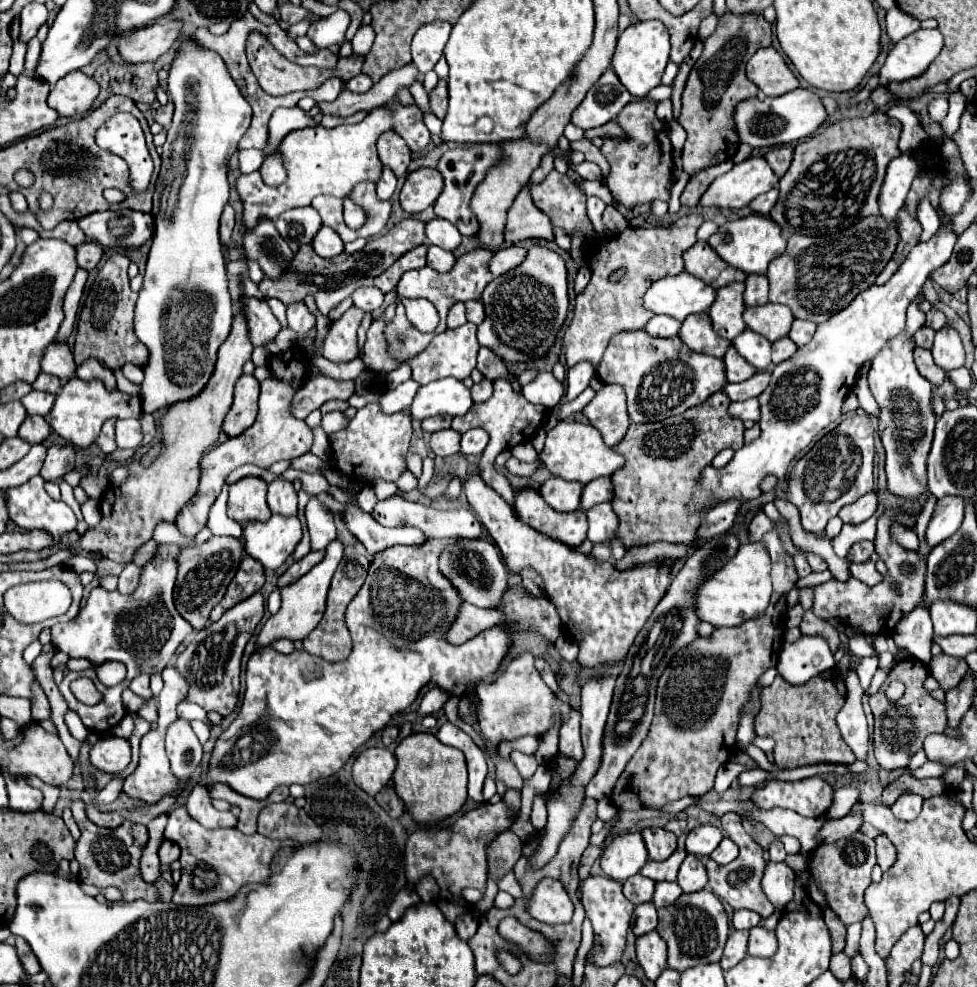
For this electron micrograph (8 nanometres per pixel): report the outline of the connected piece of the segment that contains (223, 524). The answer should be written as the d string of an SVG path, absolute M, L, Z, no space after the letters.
M224 485L220 497L216 499L214 507L210 509L210 517L208 517L208 527L214 535L232 535L236 539L242 539L242 525L232 521L226 515L226 499L228 499L228 485Z

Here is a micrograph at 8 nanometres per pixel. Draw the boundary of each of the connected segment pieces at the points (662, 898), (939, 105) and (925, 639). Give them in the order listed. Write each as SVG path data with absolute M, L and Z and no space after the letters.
M660 881L656 883L656 891L654 891L654 905L656 907L666 907L672 905L678 897L680 897L682 889L678 883L670 883L670 881Z
M946 97L932 99L930 105L928 105L928 111L930 111L930 117L934 121L942 121L946 117L946 113L948 113L948 99Z
M918 607L906 619L902 619L894 631L896 645L904 647L912 657L927 665L932 659L931 639L933 625L928 609Z

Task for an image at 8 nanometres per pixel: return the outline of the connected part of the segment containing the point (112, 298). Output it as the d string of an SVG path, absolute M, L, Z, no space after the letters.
M114 253L108 257L104 267L98 271L96 279L92 281L92 287L86 295L84 307L80 311L78 329L76 329L76 341L74 341L74 361L80 365L84 359L100 359L110 369L118 369L124 363L134 363L144 367L148 363L148 349L136 339L132 331L132 319L134 319L134 303L138 299L138 293L130 289L128 279L128 265L130 259L122 253Z

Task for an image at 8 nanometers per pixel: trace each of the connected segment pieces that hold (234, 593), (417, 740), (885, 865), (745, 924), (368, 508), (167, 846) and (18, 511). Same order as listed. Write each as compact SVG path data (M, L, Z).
M246 555L242 559L240 567L238 567L236 577L228 585L228 591L226 591L224 599L212 609L210 621L218 621L224 611L228 611L236 603L240 603L240 601L248 599L250 595L254 595L256 591L260 591L262 585L264 585L264 567L262 567L262 563L256 563L256 559Z
M414 733L396 747L396 759L398 767L394 771L392 785L416 823L438 825L442 819L452 817L462 809L468 785L462 751L444 747L432 733Z
M876 837L876 855L878 855L878 865L882 867L882 871L890 869L896 861L896 847L884 837Z
M734 911L734 917L732 917L732 925L734 929L750 929L754 925L760 923L760 915L756 915L754 911Z
M364 489L356 499L358 499L358 505L360 505L366 513L372 513L374 505L378 503L378 499L376 499L376 495L374 495L374 489Z
M164 841L162 843L162 847L160 847L160 861L164 863L164 865L170 865L172 861L176 861L178 857L180 857L180 847L176 845L176 843L172 843L172 841Z
M40 475L32 477L32 479L30 479L28 483L24 483L22 487L14 487L14 489L4 491L4 499L6 499L6 509L8 509L10 521L16 523L20 529L26 529L26 531L40 529L40 531L50 533L52 539L54 539L50 547L60 545L62 535L74 531L74 527L76 527L76 517L74 517L72 509L68 509L62 501L54 501L54 499L44 491L44 479L42 479Z

